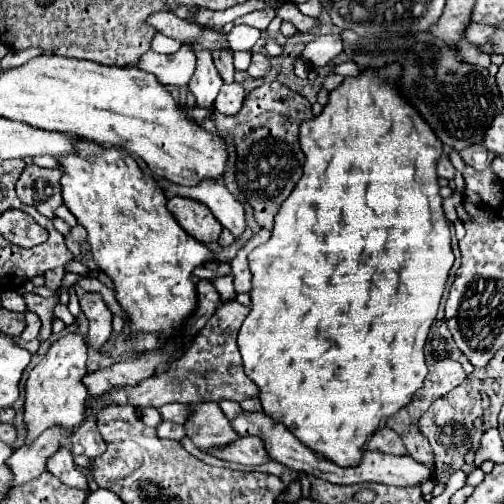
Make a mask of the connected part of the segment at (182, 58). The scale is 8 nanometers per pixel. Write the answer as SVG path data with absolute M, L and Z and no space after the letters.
M183 45L173 55L159 55L155 51L143 53L137 65L133 65L145 73L153 73L161 85L179 87L187 85L195 71L195 53L189 45Z

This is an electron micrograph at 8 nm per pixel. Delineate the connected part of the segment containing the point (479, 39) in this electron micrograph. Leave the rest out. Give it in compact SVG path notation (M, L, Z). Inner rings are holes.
M471 23L469 27L467 27L467 31L465 31L465 39L469 41L469 43L473 43L473 45L481 45L481 43L485 43L487 41L487 37L491 37L493 33L493 27L489 27L489 25L477 25L477 23Z

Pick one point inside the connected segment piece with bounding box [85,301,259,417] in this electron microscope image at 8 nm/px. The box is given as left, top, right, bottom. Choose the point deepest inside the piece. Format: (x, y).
(210, 369)

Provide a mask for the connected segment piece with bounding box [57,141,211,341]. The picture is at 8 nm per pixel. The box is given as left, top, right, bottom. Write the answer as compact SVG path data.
M75 141L73 153L59 157L59 165L63 171L61 177L61 193L63 205L77 217L79 225L87 231L87 243L91 247L93 261L101 267L105 275L109 275L115 283L115 293L129 315L129 325L135 331L161 331L161 339L173 339L173 333L187 321L187 317L195 311L197 293L193 269L205 265L211 259L211 251L187 235L175 217L165 207L165 193L163 187L155 181L153 175L145 173L133 155L125 153L125 149L117 147L101 147L93 141Z

